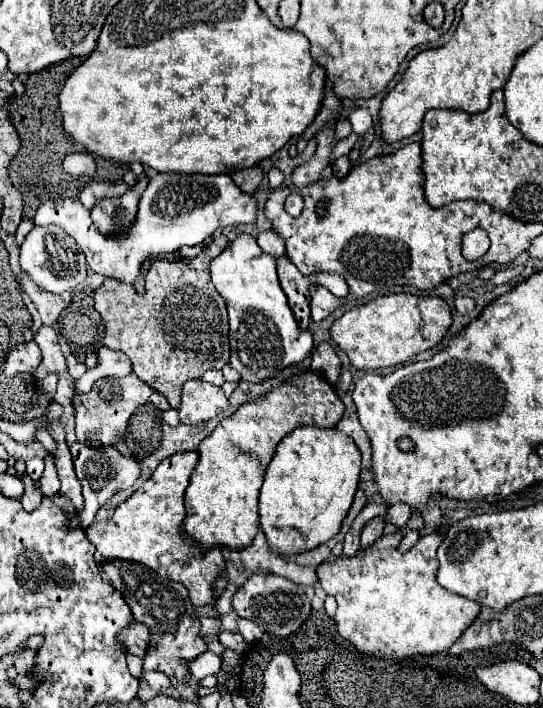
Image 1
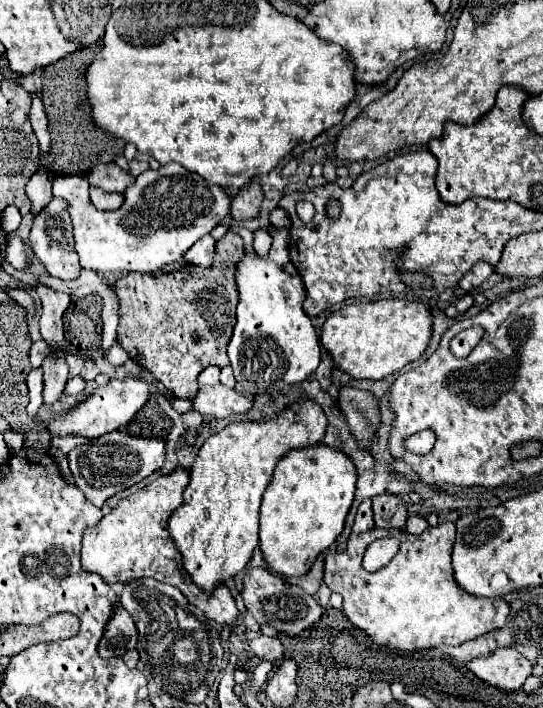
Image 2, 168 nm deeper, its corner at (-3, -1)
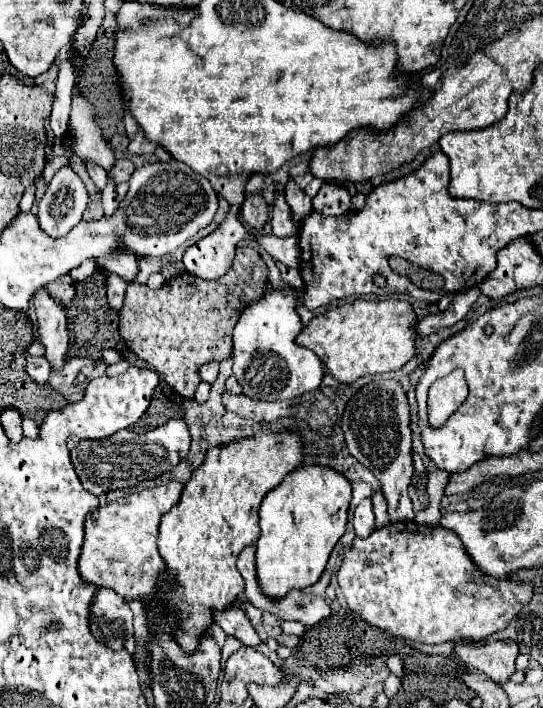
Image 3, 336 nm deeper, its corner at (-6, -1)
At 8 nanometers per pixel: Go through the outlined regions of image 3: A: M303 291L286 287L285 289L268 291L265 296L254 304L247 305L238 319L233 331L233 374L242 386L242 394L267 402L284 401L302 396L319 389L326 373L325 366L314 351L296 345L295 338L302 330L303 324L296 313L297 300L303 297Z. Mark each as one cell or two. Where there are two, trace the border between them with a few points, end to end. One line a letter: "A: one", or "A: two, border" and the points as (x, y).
A: one

